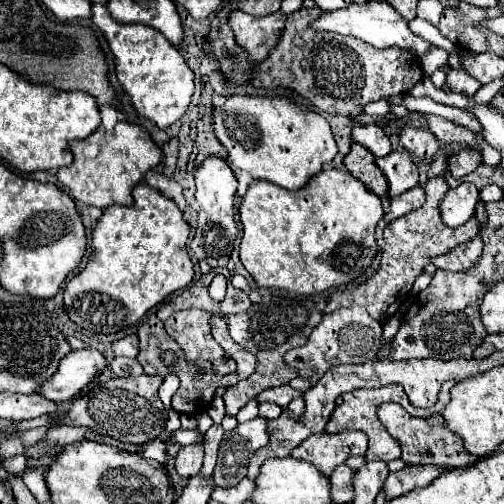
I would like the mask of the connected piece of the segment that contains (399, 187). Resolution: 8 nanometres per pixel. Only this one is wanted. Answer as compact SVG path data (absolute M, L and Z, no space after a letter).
M406 150L390 152L388 156L378 158L376 164L388 180L388 196L390 198L394 198L418 184L418 168L414 166L414 162Z

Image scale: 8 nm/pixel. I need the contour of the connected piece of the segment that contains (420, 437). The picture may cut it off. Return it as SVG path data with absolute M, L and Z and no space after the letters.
M382 404L378 408L378 418L384 424L384 428L390 432L390 436L398 440L402 448L402 460L406 464L464 468L472 464L474 460L478 460L474 458L474 454L466 454L466 448L462 446L462 438L458 438L458 434L454 434L452 430L446 430L446 422L442 422L440 414L438 418L414 418L414 416L408 416L408 412L398 404Z

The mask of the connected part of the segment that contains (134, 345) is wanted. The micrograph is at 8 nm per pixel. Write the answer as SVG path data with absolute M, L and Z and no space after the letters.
M132 334L132 336L126 336L118 342L112 344L112 350L116 356L126 356L126 358L136 358L138 354L138 336Z

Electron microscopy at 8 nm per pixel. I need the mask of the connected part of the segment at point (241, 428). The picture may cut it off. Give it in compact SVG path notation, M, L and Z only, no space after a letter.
M256 416L244 424L238 424L234 430L224 432L222 446L218 450L218 464L214 470L216 486L230 488L247 475L247 464L256 450L268 446L268 426L266 418Z

